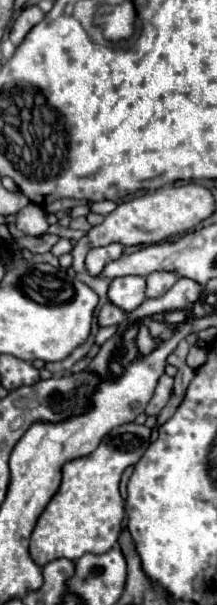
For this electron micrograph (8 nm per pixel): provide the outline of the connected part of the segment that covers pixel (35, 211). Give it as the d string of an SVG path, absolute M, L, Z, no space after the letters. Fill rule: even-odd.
M29 203L27 207L23 207L17 215L17 229L23 231L25 235L31 235L31 237L43 237L49 229L49 223L47 223L47 217L45 217L45 211L39 207L39 205L33 205Z

